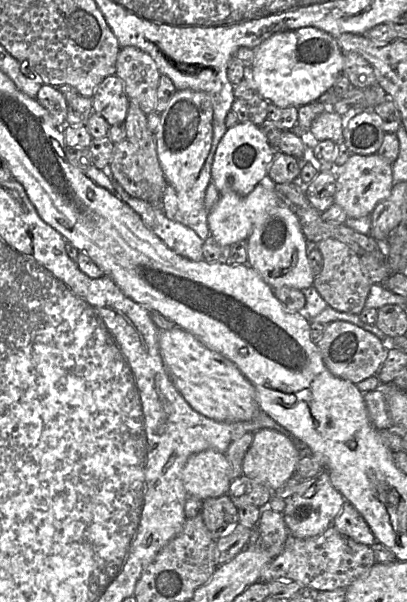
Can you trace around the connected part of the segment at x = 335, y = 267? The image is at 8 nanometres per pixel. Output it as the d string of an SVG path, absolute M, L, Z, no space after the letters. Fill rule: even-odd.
M333 238L320 241L318 249L322 254L323 267L315 277L313 286L329 307L340 312L360 314L365 308L372 286L368 272L361 263L361 257L347 244Z

